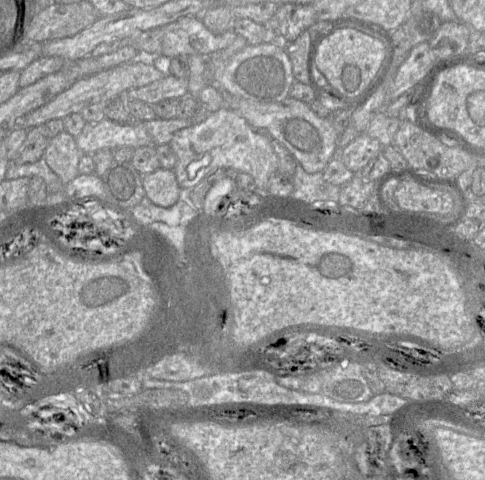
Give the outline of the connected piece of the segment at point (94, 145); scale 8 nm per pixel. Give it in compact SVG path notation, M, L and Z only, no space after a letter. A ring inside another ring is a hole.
M104 118L98 122L86 122L81 133L75 138L82 154L93 155L99 149L128 146L138 148L152 145L152 139L144 122L115 122Z

